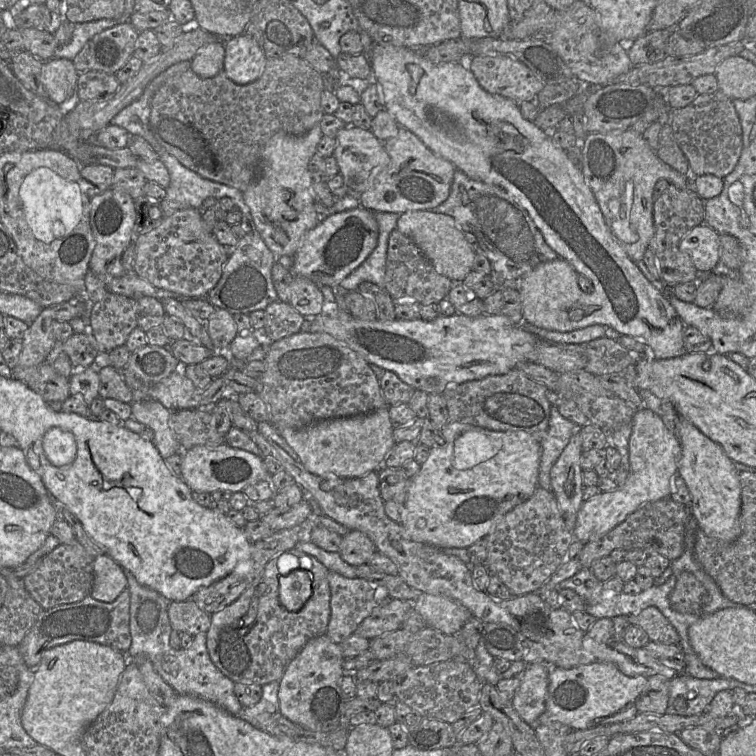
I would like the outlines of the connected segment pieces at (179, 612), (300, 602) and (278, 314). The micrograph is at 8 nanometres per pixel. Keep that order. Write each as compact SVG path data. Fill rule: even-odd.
M192 600L171 602L168 617L172 629L179 633L188 633L193 637L208 631L211 615L205 613Z
M296 570L279 577L279 601L290 612L303 608L312 595L312 579L306 571Z
M276 300L265 309L263 332L268 340L275 342L299 333L305 319L289 303Z

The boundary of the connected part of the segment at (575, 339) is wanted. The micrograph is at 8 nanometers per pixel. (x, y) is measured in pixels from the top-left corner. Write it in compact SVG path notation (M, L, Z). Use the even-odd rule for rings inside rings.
M523 321L521 323L523 328L537 338L553 341L562 344L576 344L581 345L602 337L606 337L611 329L599 324L591 325L585 328L573 330L570 332L559 332L553 330L547 330L544 328L537 327L531 323Z

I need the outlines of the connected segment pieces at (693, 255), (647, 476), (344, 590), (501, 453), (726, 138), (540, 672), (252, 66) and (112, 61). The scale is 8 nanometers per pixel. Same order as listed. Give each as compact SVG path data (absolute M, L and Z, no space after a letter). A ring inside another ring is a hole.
M702 223L682 238L679 248L689 255L698 272L711 273L720 261L720 234Z
M638 408L629 438L630 470L626 482L614 492L600 492L583 502L572 531L574 540L586 544L612 530L642 505L669 498L672 482L678 476L680 458L681 445L677 436L666 428L657 414Z
M329 571L328 582L331 592L331 613L325 635L337 644L341 644L353 635L361 622L369 617L377 607L385 605L391 600L384 588L375 588L362 578L346 578L336 572Z
M446 423L439 437L443 444L431 447L427 460L410 480L401 524L403 538L440 549L467 549L485 538L507 512L529 499L539 487L541 444L525 431L494 431L463 423Z
M720 90L698 94L686 107L671 109L668 123L694 176L712 174L724 178L734 170L743 147L742 126L733 100Z
M543 662L527 664L512 705L520 717L533 724L546 710L549 685L549 666Z
M245 34L224 41L225 58L223 71L239 85L257 80L263 73L267 61L261 47Z
M127 21L96 34L72 60L76 71L115 74L133 56L139 33Z

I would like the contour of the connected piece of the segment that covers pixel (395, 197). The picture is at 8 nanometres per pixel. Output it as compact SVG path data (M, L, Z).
M399 127L398 134L383 142L390 163L374 175L369 186L359 195L360 206L372 212L403 214L411 210L428 210L444 202L457 169L453 163L434 154L414 133Z

